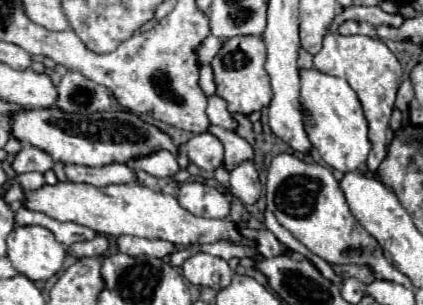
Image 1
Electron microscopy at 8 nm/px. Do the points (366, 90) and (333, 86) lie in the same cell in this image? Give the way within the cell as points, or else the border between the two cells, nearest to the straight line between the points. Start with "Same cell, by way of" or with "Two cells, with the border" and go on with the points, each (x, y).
Two cells, with the border (313, 68), (318, 69), (321, 73), (345, 79), (351, 85), (351, 89), (357, 93), (365, 119), (367, 119), (369, 126), (368, 138), (371, 145)

